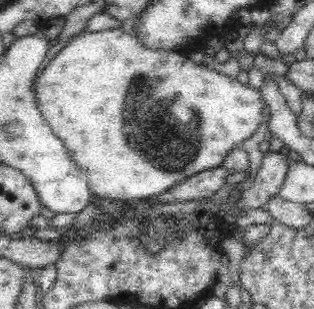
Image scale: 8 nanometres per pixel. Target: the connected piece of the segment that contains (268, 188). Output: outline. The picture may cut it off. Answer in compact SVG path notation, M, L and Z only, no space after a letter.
M267 152L250 189L244 191L236 201L238 210L262 208L275 196L289 171L288 162L278 153Z

